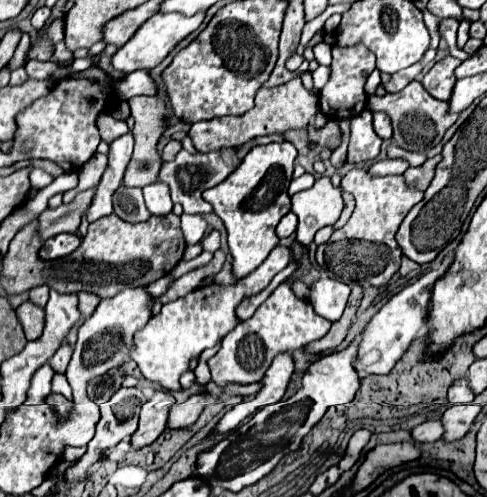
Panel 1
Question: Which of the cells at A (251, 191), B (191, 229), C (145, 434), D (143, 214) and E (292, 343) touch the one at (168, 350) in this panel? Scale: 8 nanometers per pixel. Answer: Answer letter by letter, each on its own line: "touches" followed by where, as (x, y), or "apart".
A: touches (260, 264)
B: apart
C: touches (164, 388)
D: apart
E: touches (228, 332)

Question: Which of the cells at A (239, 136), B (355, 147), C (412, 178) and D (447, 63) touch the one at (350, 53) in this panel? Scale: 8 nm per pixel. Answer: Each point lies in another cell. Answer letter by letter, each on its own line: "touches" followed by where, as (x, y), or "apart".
A: touches (318, 102)
B: touches (358, 114)
C: apart
D: apart

